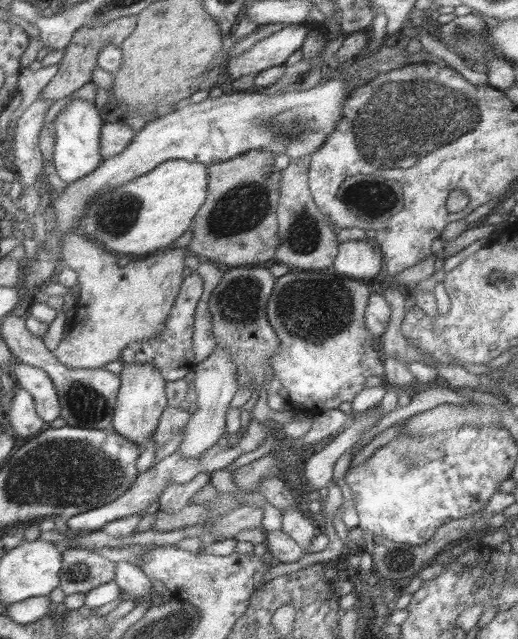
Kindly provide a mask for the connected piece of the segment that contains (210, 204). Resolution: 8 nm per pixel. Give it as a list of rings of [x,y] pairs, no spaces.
[[[250,149],[227,161],[208,167],[207,196],[197,211],[191,241],[187,245],[190,254],[221,267],[270,264],[278,247],[276,207],[278,206],[279,182],[282,162],[267,150]]]

